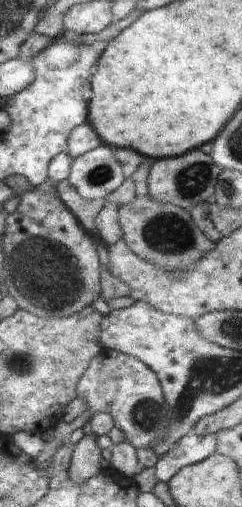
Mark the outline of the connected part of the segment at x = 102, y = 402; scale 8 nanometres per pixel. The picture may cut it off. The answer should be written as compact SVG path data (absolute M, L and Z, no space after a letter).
M100 349L78 379L76 392L88 409L70 423L74 429L83 427L95 414L108 413L135 449L150 449L167 434L170 416L160 381L152 369L132 355Z

